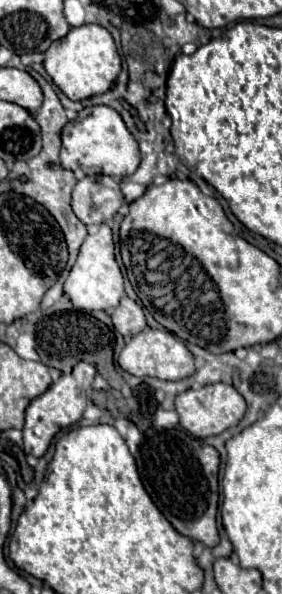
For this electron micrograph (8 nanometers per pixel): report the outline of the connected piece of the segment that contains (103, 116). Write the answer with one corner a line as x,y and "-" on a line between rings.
88,106
78,112
78,118
68,122
62,130
62,166
68,170
82,170
84,174
108,174
114,178
130,176
140,164
138,142
126,128
122,116
110,106

